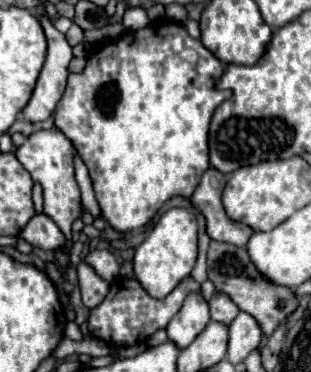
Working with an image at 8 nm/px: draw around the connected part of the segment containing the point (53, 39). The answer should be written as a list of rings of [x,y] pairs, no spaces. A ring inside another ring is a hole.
[[[41,18],[45,36],[47,36],[47,60],[41,70],[41,76],[37,80],[37,86],[33,90],[33,96],[29,104],[23,110],[23,118],[27,122],[43,122],[51,116],[57,102],[61,100],[65,86],[67,86],[67,66],[73,58],[71,46],[65,40],[65,34],[53,28],[53,24],[47,18]]]

